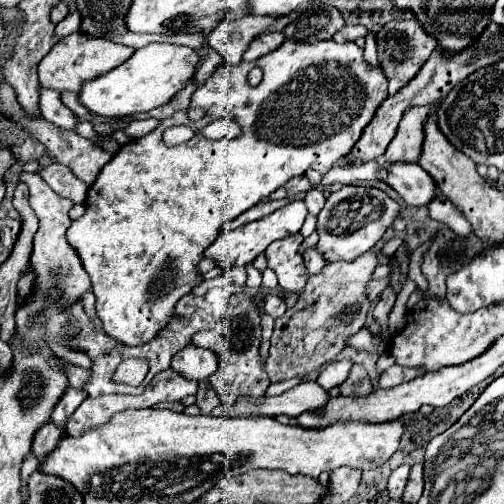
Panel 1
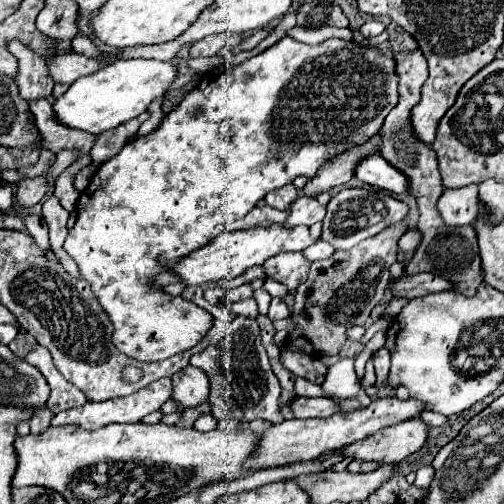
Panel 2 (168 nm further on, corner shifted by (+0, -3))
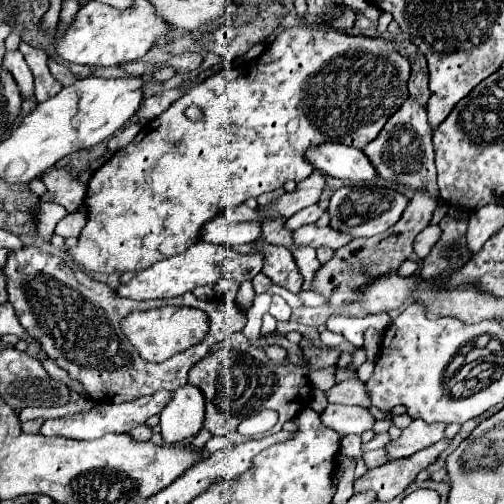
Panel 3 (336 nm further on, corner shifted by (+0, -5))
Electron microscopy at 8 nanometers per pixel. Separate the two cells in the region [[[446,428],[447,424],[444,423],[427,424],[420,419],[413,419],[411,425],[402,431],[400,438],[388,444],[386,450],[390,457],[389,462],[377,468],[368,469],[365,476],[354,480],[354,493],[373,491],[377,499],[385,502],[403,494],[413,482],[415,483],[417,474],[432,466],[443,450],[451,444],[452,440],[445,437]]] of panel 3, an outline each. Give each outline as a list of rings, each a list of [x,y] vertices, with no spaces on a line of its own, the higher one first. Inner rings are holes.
[[[413,419],[411,425],[402,431],[399,439],[391,441],[386,450],[390,459],[407,458],[423,450],[428,446],[433,446],[445,437],[447,424],[427,422],[420,419]]]
[[[443,437],[433,446],[428,446],[407,458],[390,459],[389,462],[368,469],[365,476],[354,480],[354,493],[361,491],[373,491],[380,501],[388,502],[403,494],[413,482],[417,480],[417,474],[432,466],[439,455],[449,447],[451,439]]]

